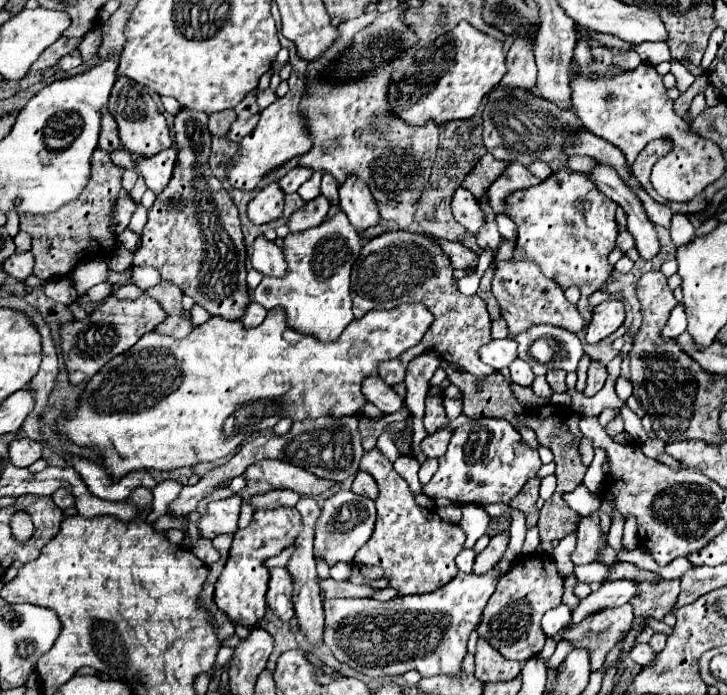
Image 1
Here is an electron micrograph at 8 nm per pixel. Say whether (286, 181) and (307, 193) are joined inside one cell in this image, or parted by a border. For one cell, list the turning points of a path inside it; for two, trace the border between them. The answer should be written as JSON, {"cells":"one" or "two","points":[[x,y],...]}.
{"cells":"two","points":[[297,193],[297,190],[305,182],[307,182],[307,180],[311,179],[311,176],[313,176],[314,171]]}

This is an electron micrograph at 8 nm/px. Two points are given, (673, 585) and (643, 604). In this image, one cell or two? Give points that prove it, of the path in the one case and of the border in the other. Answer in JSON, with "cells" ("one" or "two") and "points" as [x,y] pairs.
{"cells":"one","points":[[667,596]]}

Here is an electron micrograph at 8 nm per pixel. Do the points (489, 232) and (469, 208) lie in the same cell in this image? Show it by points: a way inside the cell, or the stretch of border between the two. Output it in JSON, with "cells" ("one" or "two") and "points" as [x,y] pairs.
{"cells":"two","points":[[475,236],[485,227],[486,224],[485,211],[482,211],[481,205],[479,204],[479,200]]}

